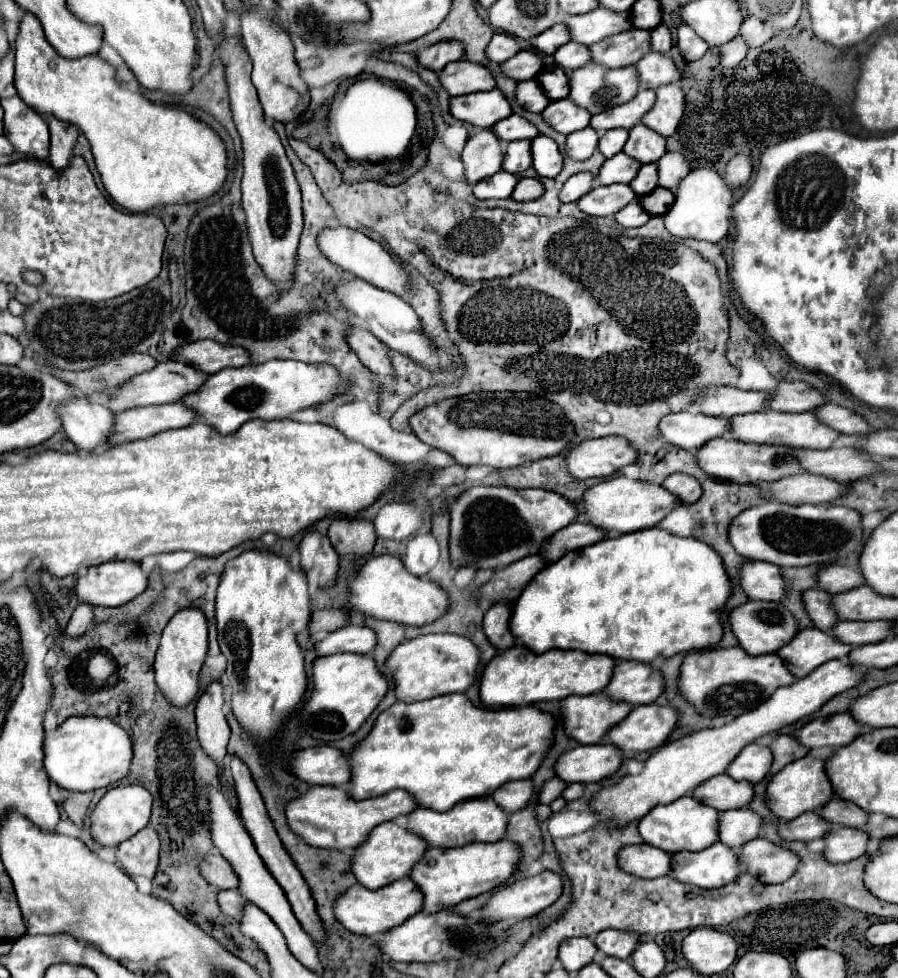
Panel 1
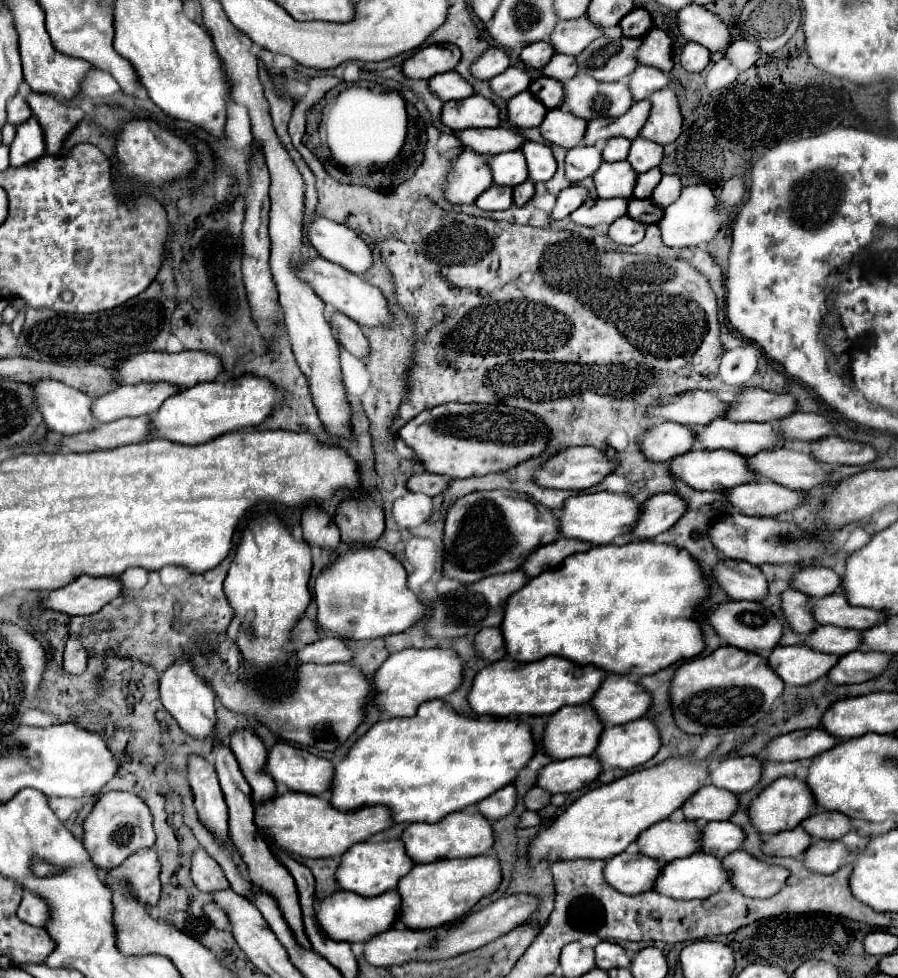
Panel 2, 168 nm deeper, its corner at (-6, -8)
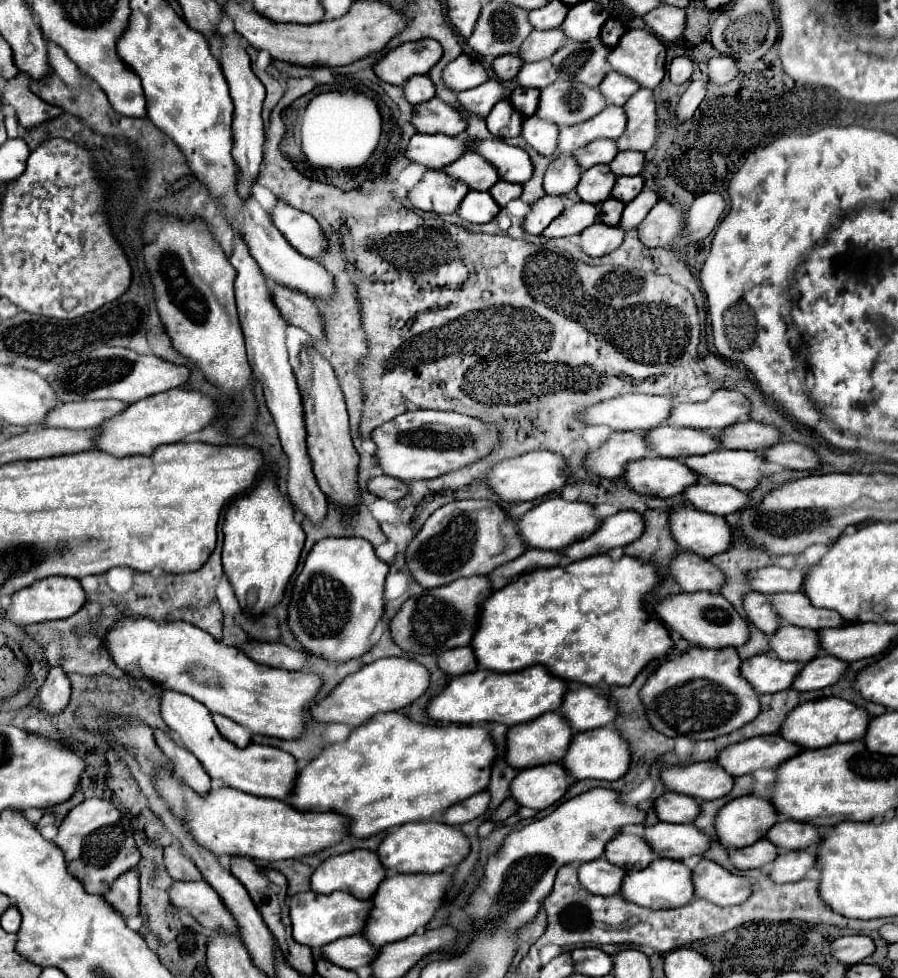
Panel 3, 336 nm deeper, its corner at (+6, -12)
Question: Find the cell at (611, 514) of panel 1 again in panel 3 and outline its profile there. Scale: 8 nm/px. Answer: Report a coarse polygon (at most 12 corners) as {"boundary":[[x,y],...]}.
{"boundary":[[543,500],[519,522],[531,548],[563,550],[601,526],[593,504]]}

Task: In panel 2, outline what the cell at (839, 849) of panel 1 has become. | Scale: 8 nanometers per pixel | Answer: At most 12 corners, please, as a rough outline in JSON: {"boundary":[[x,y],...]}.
{"boundary":[[839,840],[813,842],[803,856],[811,872],[833,874],[849,850]]}

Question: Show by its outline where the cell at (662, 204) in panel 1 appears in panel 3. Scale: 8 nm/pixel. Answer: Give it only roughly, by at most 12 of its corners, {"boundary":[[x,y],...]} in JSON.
{"boundary":[[615,200],[601,204],[601,222],[619,226],[625,204]]}

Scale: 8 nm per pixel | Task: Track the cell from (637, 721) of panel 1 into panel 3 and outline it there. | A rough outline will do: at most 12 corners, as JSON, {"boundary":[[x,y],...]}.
{"boundary":[[611,726],[575,734],[563,766],[577,780],[619,780],[629,744]]}

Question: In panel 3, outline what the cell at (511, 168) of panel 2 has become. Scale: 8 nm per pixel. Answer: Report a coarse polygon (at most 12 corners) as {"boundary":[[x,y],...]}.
{"boundary":[[465,152],[445,166],[471,190],[489,190],[501,180],[493,164]]}

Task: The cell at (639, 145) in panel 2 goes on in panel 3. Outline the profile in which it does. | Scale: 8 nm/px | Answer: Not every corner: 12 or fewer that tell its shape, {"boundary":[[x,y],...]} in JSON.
{"boundary":[[619,152],[609,168],[617,176],[637,176],[645,156]]}

